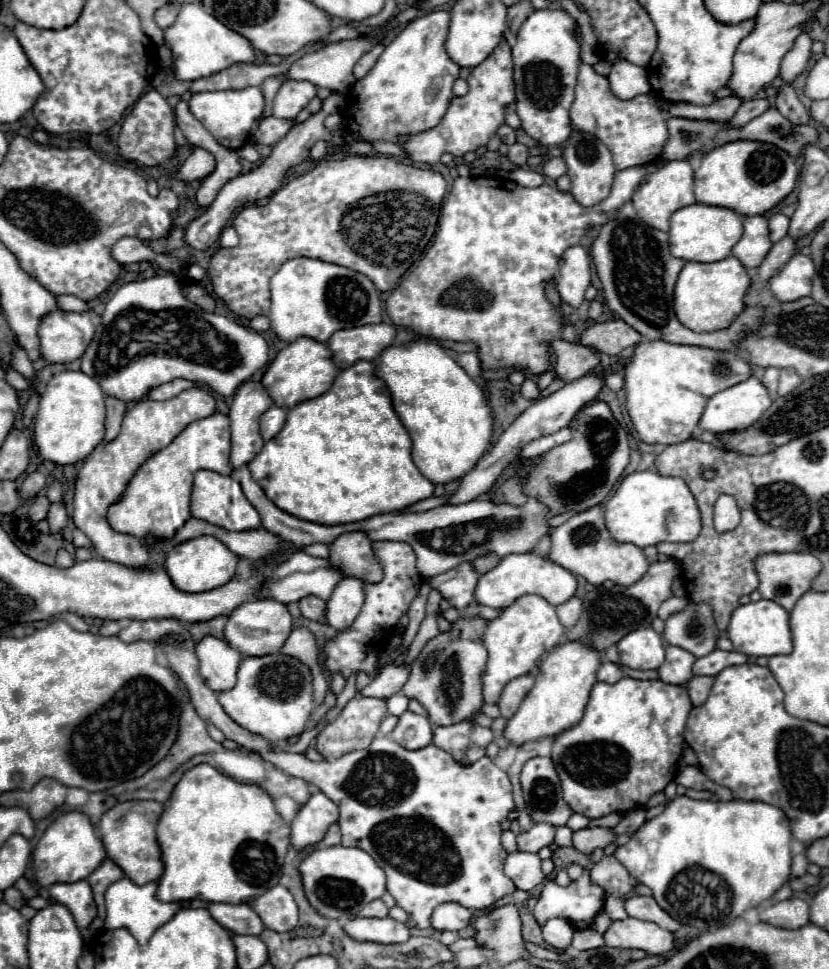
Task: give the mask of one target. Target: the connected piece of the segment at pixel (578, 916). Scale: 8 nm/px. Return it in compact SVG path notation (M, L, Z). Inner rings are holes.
M585 869L583 875L577 881L571 881L567 887L559 887L555 881L547 881L547 885L543 887L541 897L533 909L533 915L539 925L545 925L549 919L559 917L559 919L569 921L575 929L589 929L595 915L603 909L603 905L605 905L605 891L601 891L601 887L591 883L589 871Z

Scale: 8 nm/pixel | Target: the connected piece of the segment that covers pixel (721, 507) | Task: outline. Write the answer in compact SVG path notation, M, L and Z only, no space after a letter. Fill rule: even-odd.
M721 495L715 501L715 507L717 507L717 517L713 517L713 523L719 533L731 531L739 525L741 513L739 513L739 507L731 495Z

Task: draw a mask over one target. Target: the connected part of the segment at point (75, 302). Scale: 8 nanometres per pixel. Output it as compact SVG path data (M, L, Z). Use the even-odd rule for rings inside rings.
M59 295L57 307L63 311L87 311L89 309L85 301L81 301L79 297L73 297L73 295Z

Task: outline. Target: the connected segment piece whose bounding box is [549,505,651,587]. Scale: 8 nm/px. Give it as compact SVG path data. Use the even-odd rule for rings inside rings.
M593 507L589 511L573 515L569 521L551 531L551 553L549 559L567 571L585 577L593 585L613 581L615 585L629 587L645 575L649 569L649 559L643 555L643 549L615 541L603 521L603 507Z

